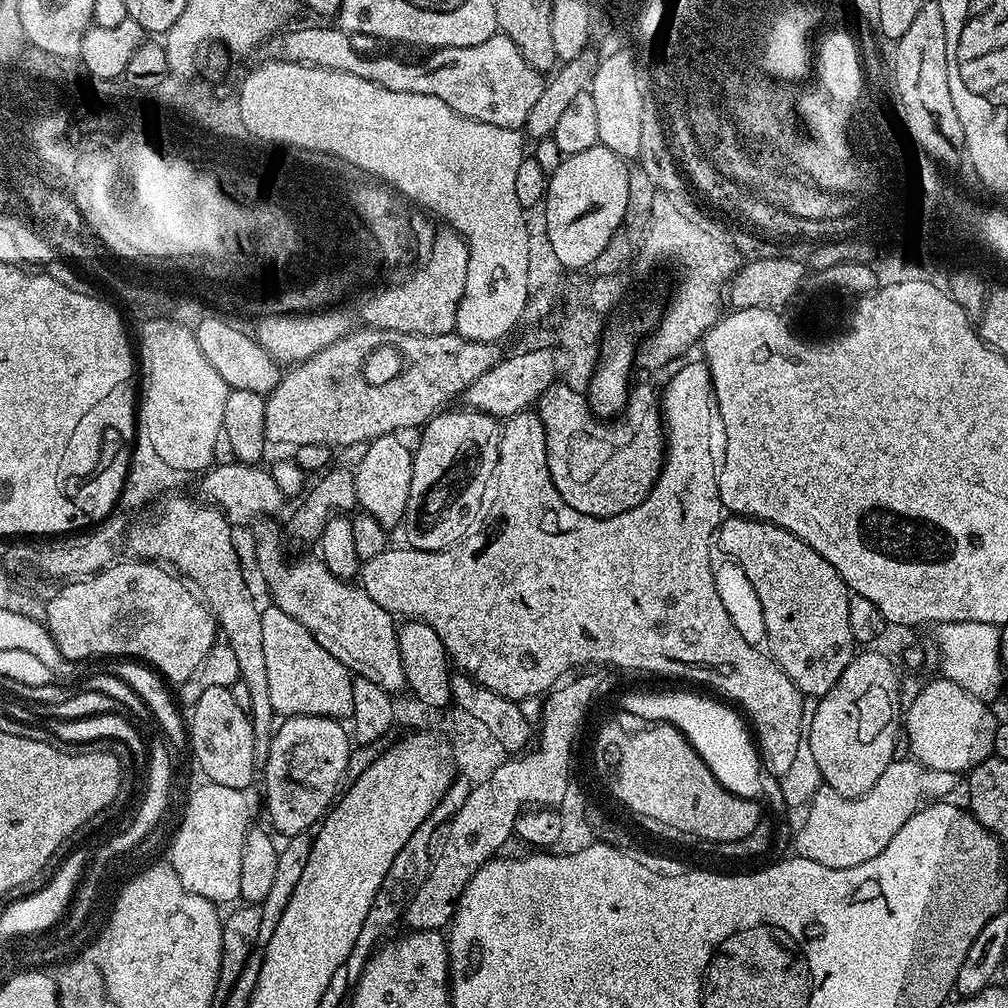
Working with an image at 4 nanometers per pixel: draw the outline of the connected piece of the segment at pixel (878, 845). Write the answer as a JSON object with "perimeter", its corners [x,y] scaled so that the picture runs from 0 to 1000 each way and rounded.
{"perimeter":[[[904,752],[893,753],[885,753],[883,760],[875,764],[871,776],[851,792],[839,792],[822,778],[814,777],[806,795],[800,799],[798,814],[790,825],[789,848],[824,861],[863,855],[863,851],[879,843],[883,831],[887,831],[899,814],[913,805],[918,795],[936,795],[939,786],[947,784],[949,767],[916,762]]]}

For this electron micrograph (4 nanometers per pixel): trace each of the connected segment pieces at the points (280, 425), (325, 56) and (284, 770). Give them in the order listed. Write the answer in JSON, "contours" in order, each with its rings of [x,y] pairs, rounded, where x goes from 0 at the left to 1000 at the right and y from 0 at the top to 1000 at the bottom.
{"contours":[[[[354,324],[352,327],[344,329],[339,335],[335,335],[335,339],[315,347],[315,351],[312,351],[306,357],[299,357],[297,361],[287,364],[279,372],[276,383],[272,383],[272,387],[266,390],[262,399],[262,436],[267,441],[287,440],[291,445],[296,442],[308,442],[309,440],[327,440],[334,445],[338,445],[347,442],[347,438],[368,438],[375,436],[376,433],[400,430],[400,425],[414,424],[413,426],[416,426],[424,421],[438,406],[447,402],[444,400],[451,393],[452,396],[459,394],[460,388],[466,383],[466,379],[470,379],[470,375],[478,375],[478,371],[482,371],[482,367],[486,367],[486,363],[490,363],[497,357],[498,348],[496,349],[496,344],[495,340],[471,341],[469,337],[453,333],[451,328],[424,333],[423,331],[411,331],[410,329],[392,329],[382,325]]],[[[336,26],[294,28],[285,32],[277,37],[276,52],[277,59],[285,63],[351,73],[399,93],[427,93],[427,97],[442,101],[442,105],[455,115],[482,121],[486,125],[519,128],[522,116],[526,114],[530,101],[534,101],[542,82],[541,76],[518,58],[514,46],[499,34],[482,38],[482,42],[474,42],[474,46],[434,48],[422,55],[425,57],[421,63],[400,63],[389,56],[360,56],[349,41],[352,39]]],[[[287,710],[279,713],[271,725],[266,751],[260,755],[260,774],[262,770],[262,794],[266,797],[266,810],[271,817],[269,820],[275,826],[278,824],[279,830],[294,829],[313,822],[334,793],[337,773],[345,762],[347,726],[341,720],[338,715],[328,714],[325,710]]]]}

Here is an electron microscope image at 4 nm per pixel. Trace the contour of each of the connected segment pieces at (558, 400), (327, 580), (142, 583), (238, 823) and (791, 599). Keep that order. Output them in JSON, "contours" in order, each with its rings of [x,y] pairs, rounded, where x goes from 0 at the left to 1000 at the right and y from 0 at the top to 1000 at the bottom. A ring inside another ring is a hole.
{"contours":[[[[553,379],[548,381],[535,394],[532,410],[542,431],[543,468],[547,480],[554,486],[558,496],[567,506],[583,513],[599,515],[609,513],[621,506],[632,504],[647,488],[648,482],[655,474],[659,463],[659,451],[662,448],[661,430],[658,425],[656,406],[647,401],[651,391],[643,381],[628,382],[621,395],[623,403],[619,413],[613,418],[600,421],[599,426],[591,419],[582,394],[570,388],[563,381]]],[[[262,524],[254,532],[254,560],[272,602],[300,617],[300,621],[312,629],[315,641],[327,645],[350,671],[367,673],[367,677],[379,681],[386,688],[393,688],[396,683],[402,682],[393,633],[394,616],[390,608],[379,605],[356,578],[342,577],[327,569],[316,554],[294,556],[290,563],[286,563],[278,532],[270,524]]],[[[127,554],[124,560],[120,558],[112,559],[103,564],[102,567],[96,567],[93,571],[80,573],[74,577],[67,577],[63,580],[63,583],[57,589],[53,595],[47,596],[46,622],[48,628],[54,633],[58,645],[63,651],[64,655],[74,657],[74,655],[87,655],[90,651],[111,651],[110,653],[134,653],[150,661],[164,676],[178,681],[183,675],[188,673],[197,659],[205,650],[209,649],[209,643],[216,638],[216,620],[209,607],[206,606],[201,594],[174,566],[168,565],[164,561],[138,554]]],[[[202,776],[187,790],[179,822],[171,833],[166,856],[181,871],[181,879],[215,899],[238,893],[240,839],[248,820],[245,789],[236,783]]],[[[723,511],[715,519],[712,525],[712,544],[713,547],[715,544],[724,555],[730,556],[731,562],[738,566],[743,581],[750,586],[750,595],[754,598],[754,611],[758,614],[758,627],[762,630],[760,643],[766,654],[778,666],[780,673],[784,673],[784,677],[788,677],[790,684],[799,691],[813,692],[819,689],[827,681],[827,677],[831,677],[831,673],[835,673],[835,665],[839,665],[839,661],[845,656],[847,650],[847,636],[843,629],[843,601],[841,600],[843,588],[840,581],[835,577],[831,565],[827,565],[827,562],[823,562],[823,558],[819,558],[819,554],[815,554],[815,550],[809,548],[803,540],[796,538],[791,532],[784,530],[778,524],[761,520],[759,516],[748,516],[741,512]]]]}

